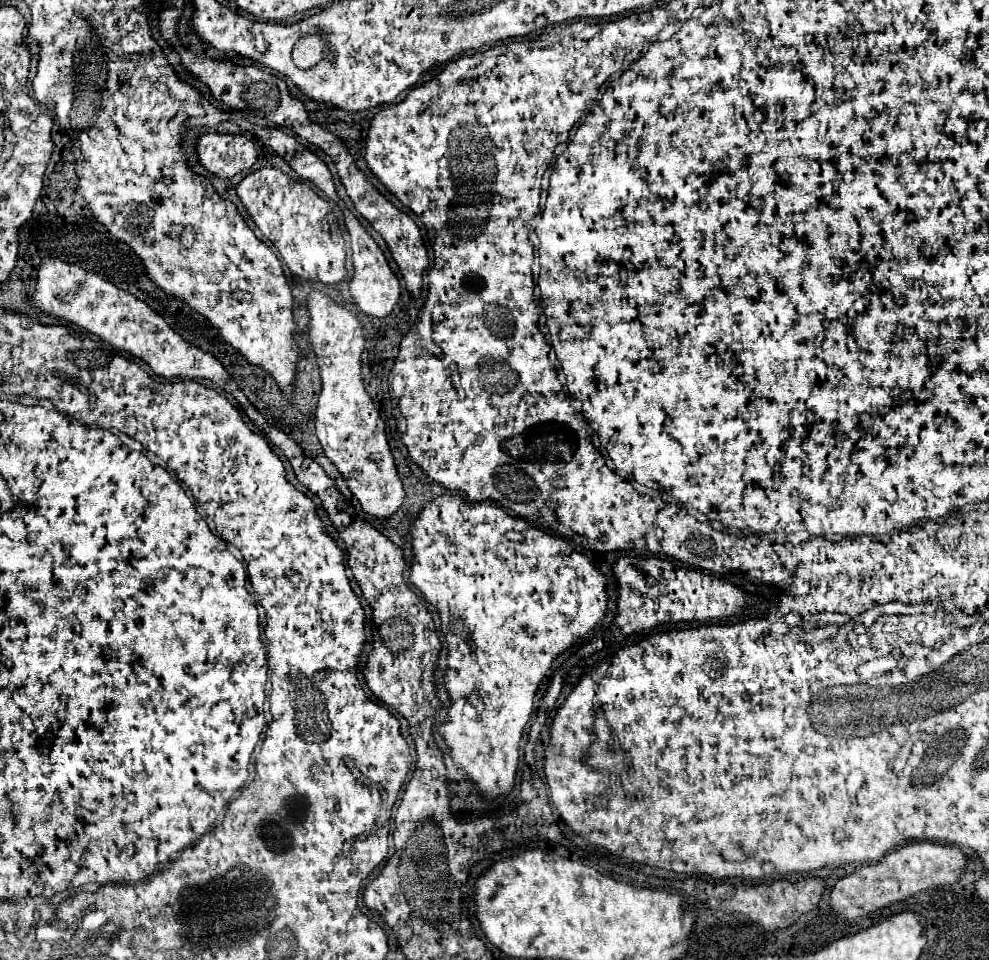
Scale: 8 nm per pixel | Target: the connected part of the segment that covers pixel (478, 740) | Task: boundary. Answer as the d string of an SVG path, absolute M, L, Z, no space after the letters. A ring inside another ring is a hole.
M453 495L437 497L435 501L431 501L423 507L419 519L411 527L411 535L413 535L411 543L413 543L415 561L411 567L409 581L415 583L415 587L419 591L423 591L425 597L431 597L431 603L439 609L439 615L443 617L445 631L463 635L463 643L459 643L459 647L455 647L455 651L449 651L449 663L447 663L447 671L445 671L445 687L451 695L451 707L449 707L449 719L441 727L441 735L445 737L445 743L451 749L451 757L455 759L455 763L459 763L459 767L465 771L465 775L475 783L477 791L481 791L485 795L493 795L493 797L507 793L507 791L511 791L513 781L515 781L515 771L517 771L517 763L519 763L519 741L521 741L525 725L531 719L533 707L535 707L535 693L537 693L541 681L551 673L553 661L563 651L573 647L583 635L593 631L603 621L603 617L607 615L607 601L609 601L607 599L607 579L583 553L573 551L569 543L531 527L521 517L507 515L507 511L503 511L501 507L497 507L493 503L483 503L483 505L469 503L463 497L453 497ZM449 617L453 617L459 625L449 627ZM473 695L477 695L479 701L483 703L481 711L477 711L477 707L471 703Z

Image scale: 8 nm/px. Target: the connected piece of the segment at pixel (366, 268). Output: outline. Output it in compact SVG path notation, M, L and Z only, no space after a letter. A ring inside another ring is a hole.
M363 229L351 233L351 251L353 251L353 281L349 285L349 291L359 305L359 309L369 317L385 317L393 311L395 303L399 301L399 279L391 271L381 247L375 243L375 239Z

